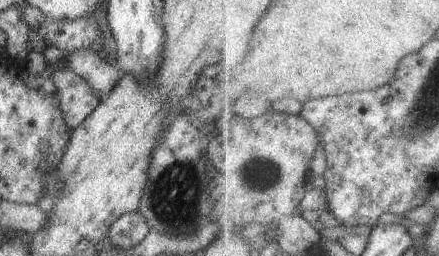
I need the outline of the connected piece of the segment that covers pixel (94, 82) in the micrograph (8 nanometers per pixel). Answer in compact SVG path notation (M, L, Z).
M78 49L67 58L70 69L78 73L84 81L88 81L96 97L108 95L122 77L114 66L108 65L96 51Z

